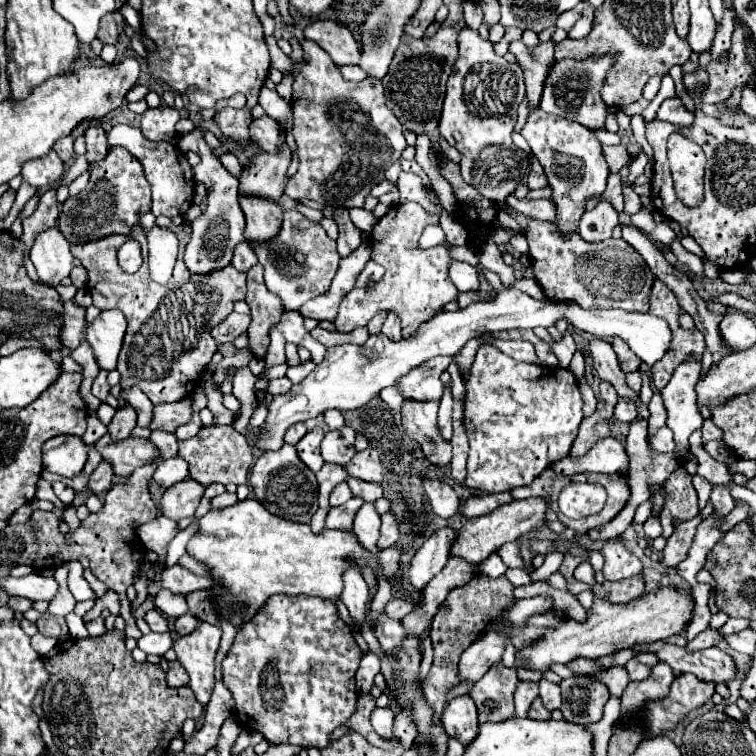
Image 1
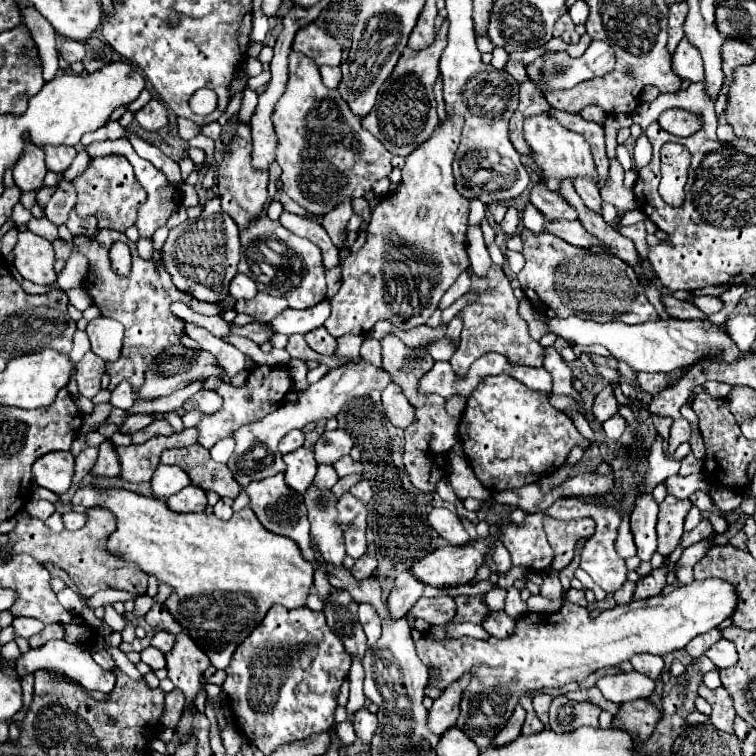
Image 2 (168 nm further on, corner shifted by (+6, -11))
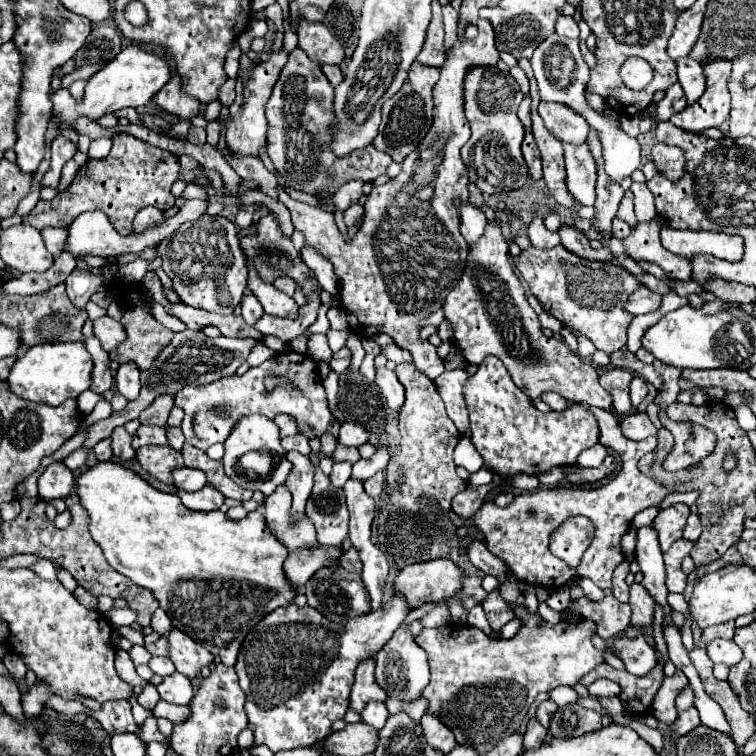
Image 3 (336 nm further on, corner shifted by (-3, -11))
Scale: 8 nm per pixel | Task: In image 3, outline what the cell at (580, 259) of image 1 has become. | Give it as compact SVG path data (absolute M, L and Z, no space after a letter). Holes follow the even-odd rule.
M563 245L551 249L531 247L521 253L515 265L531 293L541 301L543 309L575 333L587 335L599 351L615 353L627 343L627 327L633 321L633 315L625 311L625 303L641 283L625 267L615 265L613 261L603 263L583 259L567 251Z

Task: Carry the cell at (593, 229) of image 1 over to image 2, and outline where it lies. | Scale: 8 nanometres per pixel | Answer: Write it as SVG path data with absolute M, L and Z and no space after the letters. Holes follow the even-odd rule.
M586 177L574 179L574 189L580 195L580 199L586 203L588 209L600 213L602 199L600 199L600 191L598 191L598 187L596 187L596 183L592 179L586 179Z

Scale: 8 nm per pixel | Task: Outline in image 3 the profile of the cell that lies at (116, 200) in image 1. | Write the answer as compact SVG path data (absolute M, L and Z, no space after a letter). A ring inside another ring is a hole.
M117 135L113 137L111 153L105 159L89 159L81 167L81 175L75 175L71 187L65 193L51 201L39 199L37 207L27 217L23 217L23 223L39 231L45 227L67 227L79 213L99 209L109 217L111 225L121 235L131 235L131 225L139 209L155 205L165 211L175 205L171 185L177 181L179 169L181 165L175 153L149 145L147 141L135 139L131 135Z

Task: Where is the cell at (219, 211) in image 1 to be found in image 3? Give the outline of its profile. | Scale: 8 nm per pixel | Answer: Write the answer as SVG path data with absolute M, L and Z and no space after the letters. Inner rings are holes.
M205 215L195 223L181 225L159 245L163 269L171 277L177 295L191 307L231 315L247 287L247 259L239 245L239 229L227 217Z

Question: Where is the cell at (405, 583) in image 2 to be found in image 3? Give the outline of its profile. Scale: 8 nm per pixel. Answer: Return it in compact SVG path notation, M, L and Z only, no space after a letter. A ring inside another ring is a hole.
M395 593L387 603L383 603L381 609L347 623L331 623L313 607L299 607L295 603L279 607L273 613L265 615L257 623L255 631L245 637L243 651L239 651L235 665L239 687L247 695L245 711L249 717L249 729L255 735L255 743L267 745L273 753L279 753L297 747L311 747L319 739L325 739L331 733L333 721L341 719L349 707L349 691L359 661L373 657L409 615L411 609L407 605L407 599L403 597L405 595Z

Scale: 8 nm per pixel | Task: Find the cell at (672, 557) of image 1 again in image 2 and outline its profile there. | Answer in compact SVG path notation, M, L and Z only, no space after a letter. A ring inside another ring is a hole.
M666 563L660 569L654 569L650 575L642 577L640 581L636 581L634 587L634 599L648 599L654 597L658 593L662 593L666 585Z

